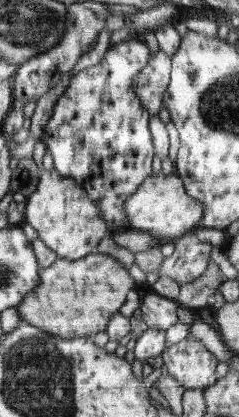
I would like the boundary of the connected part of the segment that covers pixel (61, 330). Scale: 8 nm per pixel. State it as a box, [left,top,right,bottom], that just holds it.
[17,252,137,340]

